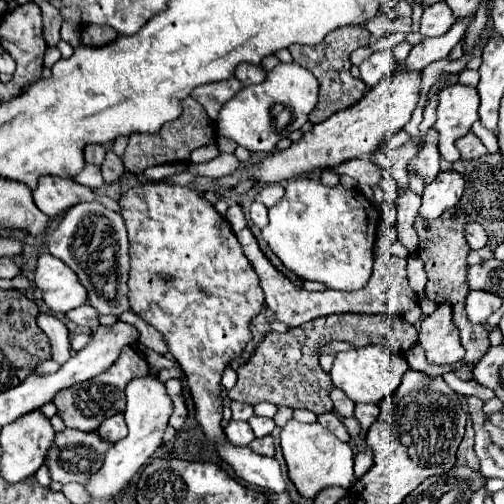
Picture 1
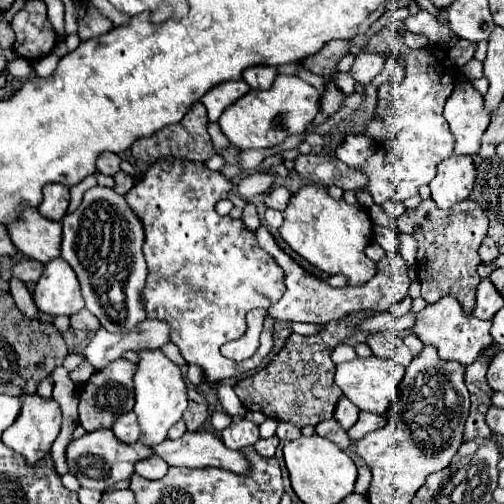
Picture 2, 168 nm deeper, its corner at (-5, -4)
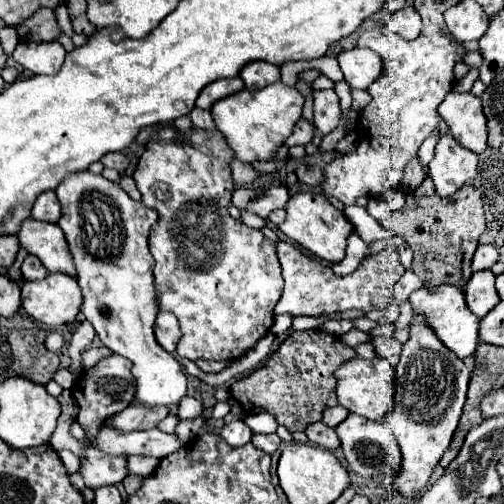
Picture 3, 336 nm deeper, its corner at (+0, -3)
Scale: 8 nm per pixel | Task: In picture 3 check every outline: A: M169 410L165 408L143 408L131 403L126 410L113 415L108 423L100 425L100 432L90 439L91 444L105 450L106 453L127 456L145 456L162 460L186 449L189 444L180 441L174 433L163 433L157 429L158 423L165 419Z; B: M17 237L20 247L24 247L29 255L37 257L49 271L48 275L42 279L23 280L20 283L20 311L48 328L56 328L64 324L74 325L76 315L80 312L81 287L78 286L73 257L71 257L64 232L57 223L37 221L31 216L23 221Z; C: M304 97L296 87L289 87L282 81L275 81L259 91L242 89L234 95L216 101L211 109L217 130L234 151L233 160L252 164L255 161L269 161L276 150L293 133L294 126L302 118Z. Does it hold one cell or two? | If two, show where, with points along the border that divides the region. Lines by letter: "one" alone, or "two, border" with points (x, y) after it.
A: two, border (109, 424), (121, 432), (156, 428)
B: two, border (49, 272), (60, 270), (74, 276)
C: one

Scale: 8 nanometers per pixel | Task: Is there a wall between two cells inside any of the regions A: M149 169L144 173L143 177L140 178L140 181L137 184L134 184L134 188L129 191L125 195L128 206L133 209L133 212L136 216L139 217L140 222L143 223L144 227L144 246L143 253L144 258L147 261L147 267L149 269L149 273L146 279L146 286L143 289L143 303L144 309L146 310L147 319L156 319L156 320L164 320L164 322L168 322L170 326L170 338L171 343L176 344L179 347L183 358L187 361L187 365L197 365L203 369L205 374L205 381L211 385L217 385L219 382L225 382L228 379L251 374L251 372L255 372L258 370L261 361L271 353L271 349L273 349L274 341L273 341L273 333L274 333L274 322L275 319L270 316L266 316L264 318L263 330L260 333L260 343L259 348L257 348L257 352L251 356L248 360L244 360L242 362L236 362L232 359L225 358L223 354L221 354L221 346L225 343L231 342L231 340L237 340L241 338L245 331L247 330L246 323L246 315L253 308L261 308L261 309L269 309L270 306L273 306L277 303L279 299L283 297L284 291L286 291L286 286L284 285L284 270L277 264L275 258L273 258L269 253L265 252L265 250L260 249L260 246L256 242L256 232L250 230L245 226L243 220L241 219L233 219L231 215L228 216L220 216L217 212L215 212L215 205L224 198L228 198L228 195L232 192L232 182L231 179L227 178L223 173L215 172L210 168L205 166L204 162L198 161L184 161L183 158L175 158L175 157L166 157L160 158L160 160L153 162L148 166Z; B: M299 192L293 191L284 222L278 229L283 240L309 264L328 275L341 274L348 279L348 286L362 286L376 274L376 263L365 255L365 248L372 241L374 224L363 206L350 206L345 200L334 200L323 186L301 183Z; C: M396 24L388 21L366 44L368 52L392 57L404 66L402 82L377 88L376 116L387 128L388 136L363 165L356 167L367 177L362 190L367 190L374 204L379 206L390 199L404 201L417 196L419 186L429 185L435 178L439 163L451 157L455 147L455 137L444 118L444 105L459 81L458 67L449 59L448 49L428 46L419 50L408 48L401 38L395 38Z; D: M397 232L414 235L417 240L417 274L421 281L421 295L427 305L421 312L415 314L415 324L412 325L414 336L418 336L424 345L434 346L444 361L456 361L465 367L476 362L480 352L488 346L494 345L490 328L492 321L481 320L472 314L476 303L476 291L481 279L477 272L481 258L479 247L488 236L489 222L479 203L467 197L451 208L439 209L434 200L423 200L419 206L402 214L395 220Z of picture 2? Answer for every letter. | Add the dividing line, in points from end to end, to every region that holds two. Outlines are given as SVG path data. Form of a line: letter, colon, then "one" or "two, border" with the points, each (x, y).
A: one
B: one
C: one
D: two, border (427, 303), (432, 303), (442, 295), (450, 294), (464, 310), (471, 313)

